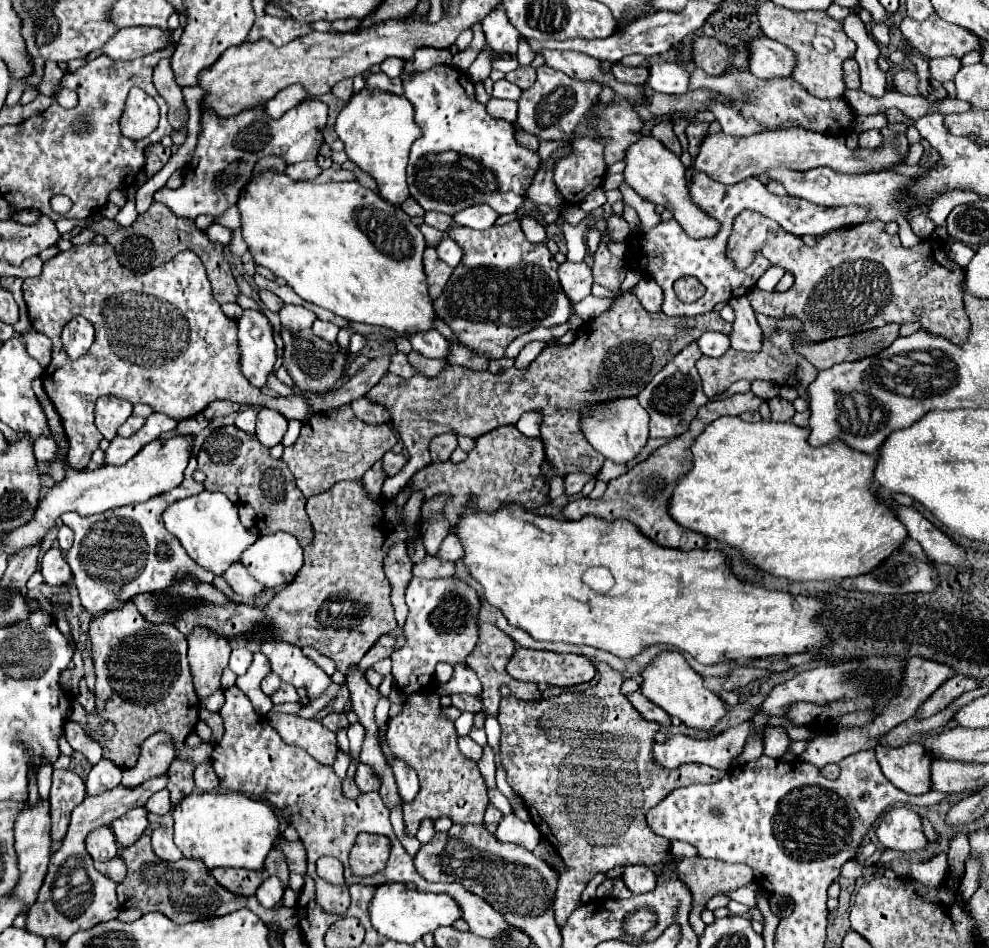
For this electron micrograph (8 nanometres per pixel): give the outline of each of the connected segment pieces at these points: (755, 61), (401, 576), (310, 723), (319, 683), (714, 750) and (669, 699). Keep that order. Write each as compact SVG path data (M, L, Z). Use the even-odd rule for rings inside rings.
M764 32L748 38L748 70L758 78L790 76L794 68L794 52L780 42L768 38Z
M396 542L396 546L392 546L392 550L388 550L388 554L384 558L384 572L386 572L386 578L392 588L390 598L392 598L392 606L396 610L396 622L400 628L404 626L404 620L408 614L404 594L406 594L408 582L412 580L412 566L414 564L408 558L404 542Z
M268 712L268 722L282 736L286 744L304 748L312 758L322 764L332 764L338 752L336 734L324 728L318 720L300 718L298 714Z
M266 642L260 646L260 650L270 660L272 672L276 672L284 682L296 688L306 688L308 704L320 698L332 684L332 678L324 674L324 670L320 670L310 658L306 658L294 644Z
M744 722L740 726L734 726L734 728L728 728L728 730L720 732L718 736L712 736L708 740L696 740L696 738L690 738L690 736L684 736L684 734L676 734L676 736L668 738L664 744L654 746L654 758L656 758L656 762L660 762L664 768L670 768L670 770L678 768L680 764L686 764L686 762L708 764L712 768L728 770L732 760L742 752L744 742L746 742L750 732L752 732L752 724Z
M672 650L660 652L644 668L640 692L650 702L654 702L662 710L666 710L670 716L678 716L686 726L692 726L692 728L706 728L706 730L710 730L726 712L722 700L704 686L702 676L696 674L690 668L690 664L684 660L684 656L680 652L672 652Z

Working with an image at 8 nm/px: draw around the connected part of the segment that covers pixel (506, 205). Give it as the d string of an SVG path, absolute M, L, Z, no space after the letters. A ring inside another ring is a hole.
M434 66L426 72L416 72L412 78L404 78L404 96L414 104L414 118L422 128L422 138L410 148L408 188L410 196L418 200L426 212L436 210L454 216L466 206L484 202L498 214L510 214L522 206L526 188L540 164L538 152L530 152L516 142L510 122L500 122L488 116L486 106L474 98L474 84L468 76L454 66Z

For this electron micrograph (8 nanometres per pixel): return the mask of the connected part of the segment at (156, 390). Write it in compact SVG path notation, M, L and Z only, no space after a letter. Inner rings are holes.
M82 244L82 246L72 246L70 250L66 252L60 252L56 254L54 258L50 258L48 262L44 262L44 270L40 276L36 278L26 278L24 280L24 300L28 304L28 316L30 316L30 322L32 322L32 328L46 334L50 340L52 340L52 362L50 366L44 370L42 374L42 382L44 382L44 388L46 388L46 394L50 396L52 404L56 406L56 412L60 414L60 420L62 420L62 426L66 430L66 438L68 438L68 462L72 468L76 470L82 470L86 468L86 464L90 462L90 456L92 452L99 448L100 442L103 436L94 424L94 408L96 400L102 396L102 394L110 394L110 396L122 396L124 400L132 400L132 404L148 404L154 408L154 412L162 412L162 414L168 414L170 418L176 418L176 422L182 422L186 418L192 418L196 414L200 414L210 402L214 400L232 400L232 402L238 402L242 406L258 406L260 400L262 400L262 392L258 388L254 388L242 374L240 374L240 366L238 366L238 346L236 346L236 320L230 320L222 310L220 310L220 304L214 300L212 296L212 288L210 288L210 282L206 278L206 270L204 270L204 264L200 262L200 258L196 254L192 254L190 250L184 250L180 254L176 254L172 260L168 260L166 264L158 266L158 268L152 268L148 272L134 272L126 266L122 266L116 258L116 250L108 244ZM76 314L84 316L86 320L90 320L96 328L96 340L94 340L94 346L90 348L90 352L82 358L82 360L70 360L62 348L62 342L60 342L60 332L64 328L64 324L68 320L72 320Z

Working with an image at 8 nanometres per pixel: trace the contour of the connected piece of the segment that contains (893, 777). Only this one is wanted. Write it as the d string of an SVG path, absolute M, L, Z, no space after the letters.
M906 744L902 748L874 746L876 762L886 778L908 794L924 794L930 790L932 756L920 744Z

